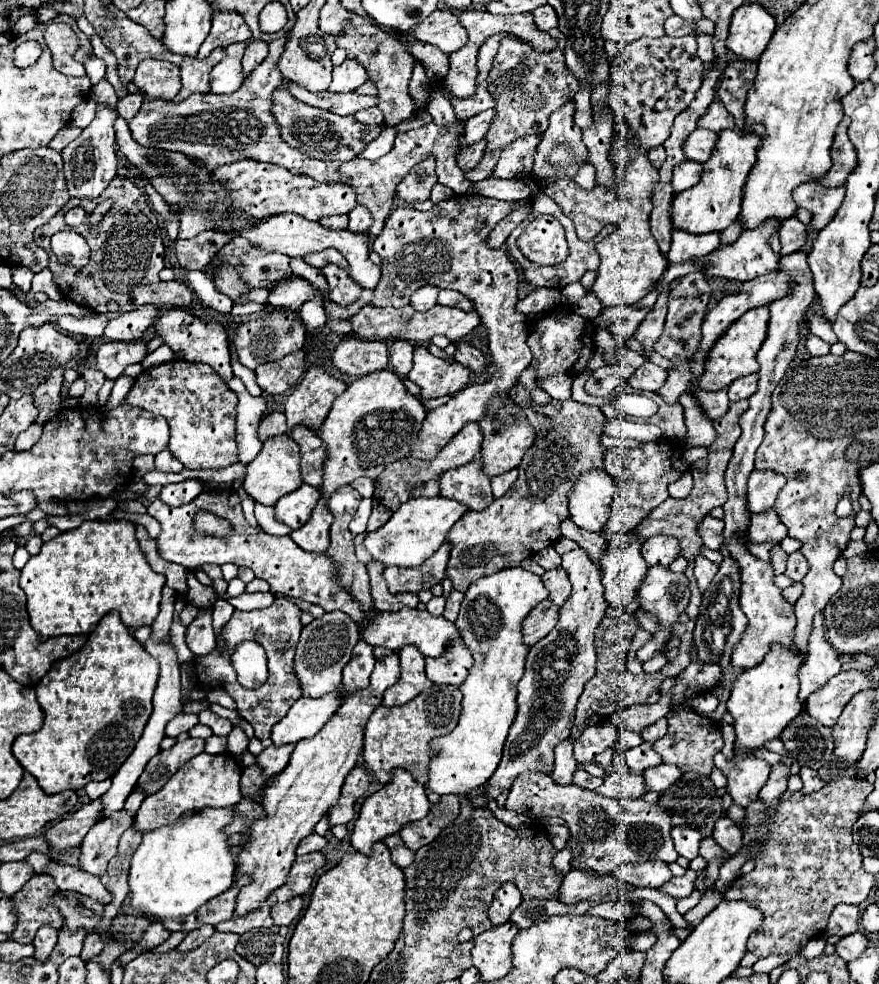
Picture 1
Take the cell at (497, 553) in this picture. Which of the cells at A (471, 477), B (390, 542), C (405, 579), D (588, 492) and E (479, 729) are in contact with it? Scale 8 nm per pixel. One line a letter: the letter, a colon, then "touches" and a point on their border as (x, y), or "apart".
A: touches (484, 508)
B: touches (455, 523)
C: touches (449, 556)
D: touches (573, 487)
E: touches (490, 574)

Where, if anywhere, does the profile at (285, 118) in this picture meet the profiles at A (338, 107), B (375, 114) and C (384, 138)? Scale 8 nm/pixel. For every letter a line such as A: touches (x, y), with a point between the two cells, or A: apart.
A: touches (314, 106)
B: touches (365, 124)
C: touches (372, 140)

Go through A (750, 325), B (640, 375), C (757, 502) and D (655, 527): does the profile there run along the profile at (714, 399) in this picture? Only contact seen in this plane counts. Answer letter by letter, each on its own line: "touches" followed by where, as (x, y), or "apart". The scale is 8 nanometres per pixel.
A: touches (712, 390)
B: apart
C: apart
D: touches (723, 414)

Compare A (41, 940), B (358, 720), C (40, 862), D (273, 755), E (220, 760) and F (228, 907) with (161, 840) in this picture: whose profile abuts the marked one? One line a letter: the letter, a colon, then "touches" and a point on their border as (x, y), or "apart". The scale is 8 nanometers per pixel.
A: apart
B: touches (236, 866)
C: apart
D: apart
E: touches (214, 807)
F: touches (200, 907)

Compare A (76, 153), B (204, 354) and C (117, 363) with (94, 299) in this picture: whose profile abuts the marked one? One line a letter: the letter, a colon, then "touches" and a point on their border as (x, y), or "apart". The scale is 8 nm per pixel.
A: touches (110, 182)
B: touches (172, 308)
C: apart

